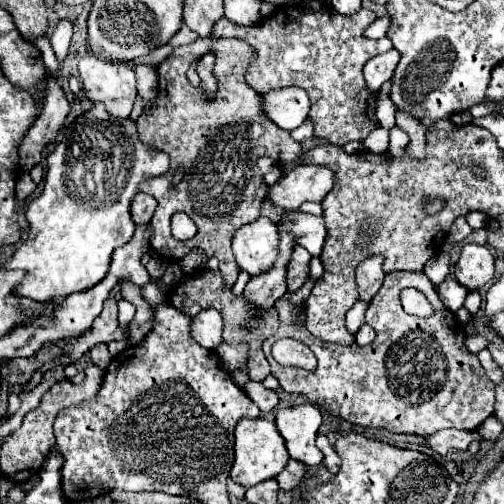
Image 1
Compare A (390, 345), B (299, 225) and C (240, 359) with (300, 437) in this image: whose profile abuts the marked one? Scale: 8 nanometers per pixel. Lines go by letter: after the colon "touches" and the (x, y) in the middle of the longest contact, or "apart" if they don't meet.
A: touches (315, 405)
B: apart
C: apart

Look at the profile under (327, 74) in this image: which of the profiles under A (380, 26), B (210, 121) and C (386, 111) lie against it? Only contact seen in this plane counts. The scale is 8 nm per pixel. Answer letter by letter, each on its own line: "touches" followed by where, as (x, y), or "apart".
A: touches (369, 37)
B: touches (249, 63)
C: touches (375, 109)

